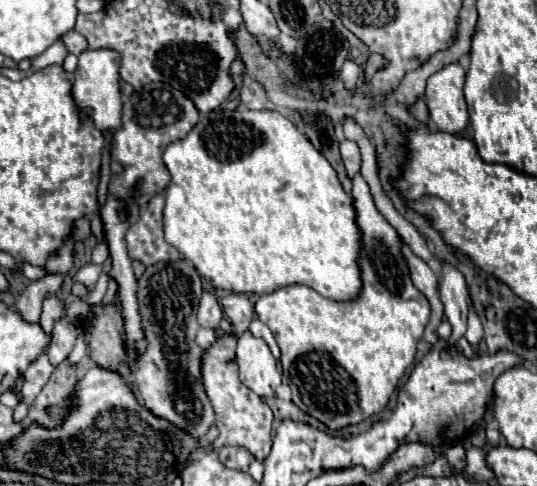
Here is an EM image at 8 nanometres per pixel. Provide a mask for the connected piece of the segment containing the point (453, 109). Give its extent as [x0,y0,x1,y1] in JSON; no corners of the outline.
[426,64,468,134]

